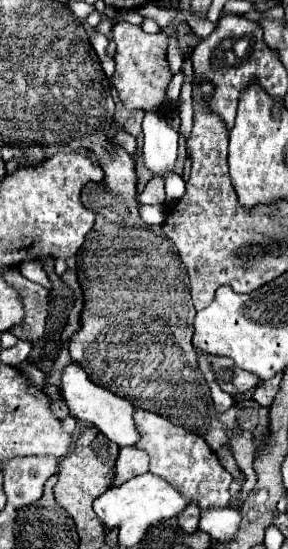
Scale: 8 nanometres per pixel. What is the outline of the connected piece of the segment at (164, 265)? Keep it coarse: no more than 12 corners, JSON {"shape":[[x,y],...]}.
{"shape":[[131,180],[87,184],[71,358],[227,446],[247,480],[269,408],[215,412],[189,276]]}

